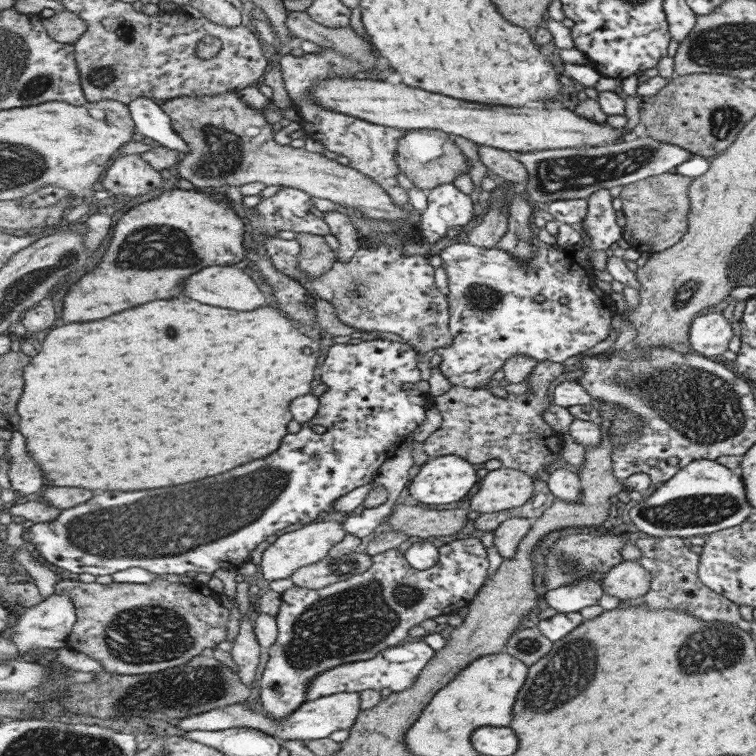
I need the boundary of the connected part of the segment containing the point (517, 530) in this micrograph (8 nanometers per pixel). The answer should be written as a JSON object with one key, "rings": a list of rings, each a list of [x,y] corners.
{"rings":[[[519,516],[504,520],[504,523],[493,531],[494,546],[504,560],[513,560],[517,556],[519,544],[531,530],[533,519]]]}

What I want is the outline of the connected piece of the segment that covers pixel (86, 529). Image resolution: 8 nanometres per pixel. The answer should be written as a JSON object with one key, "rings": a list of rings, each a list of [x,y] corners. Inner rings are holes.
{"rings":[[[377,339],[374,341],[360,342],[359,344],[334,344],[326,353],[327,357],[325,359],[325,362],[320,366],[319,379],[329,389],[320,396],[320,407],[317,411],[317,414],[311,420],[309,420],[309,422],[302,423],[301,429],[297,433],[291,433],[287,435],[286,438],[283,439],[282,446],[279,447],[278,451],[272,452],[269,456],[266,456],[265,458],[255,460],[253,464],[247,464],[247,466],[241,466],[241,468],[235,468],[235,470],[231,470],[231,472],[229,472],[229,480],[227,480],[227,476],[225,476],[225,474],[221,474],[221,476],[215,476],[213,480],[211,480],[211,478],[205,478],[205,480],[201,480],[201,482],[191,482],[191,484],[185,484],[185,486],[173,486],[173,488],[157,488],[157,490],[145,490],[145,492],[103,492],[103,494],[97,494],[97,496],[93,496],[91,500],[84,502],[83,504],[74,506],[70,509],[65,509],[55,520],[52,520],[50,523],[34,523],[34,525],[28,529],[29,543],[32,547],[35,547],[39,551],[40,556],[43,557],[43,559],[50,566],[53,566],[56,569],[64,568],[66,571],[69,571],[70,573],[74,573],[76,575],[87,573],[95,577],[105,575],[112,576],[117,572],[128,570],[128,568],[133,567],[143,568],[144,570],[157,574],[158,576],[164,576],[165,574],[189,575],[189,573],[205,573],[211,575],[217,569],[221,567],[230,567],[230,565],[235,565],[236,572],[237,569],[239,569],[239,567],[242,567],[242,564],[244,564],[245,570],[245,563],[250,561],[253,550],[255,550],[255,548],[257,548],[259,544],[263,544],[263,542],[265,542],[265,540],[267,540],[269,536],[277,534],[277,532],[280,532],[280,530],[283,530],[283,528],[289,528],[289,526],[293,526],[293,524],[308,525],[313,522],[316,522],[317,520],[321,520],[321,518],[327,513],[333,514],[333,512],[335,512],[335,510],[333,509],[333,502],[337,500],[337,497],[343,496],[343,494],[349,494],[351,490],[355,490],[355,488],[359,488],[359,486],[367,484],[368,480],[374,480],[377,474],[379,474],[379,469],[381,468],[381,466],[385,464],[385,461],[388,458],[395,456],[397,454],[397,451],[401,449],[402,446],[404,446],[406,443],[408,443],[411,436],[416,434],[423,427],[427,411],[433,405],[427,398],[427,393],[423,392],[423,390],[419,390],[419,388],[405,389],[404,387],[405,384],[419,384],[419,382],[423,380],[423,378],[421,378],[421,370],[419,370],[419,362],[417,362],[417,354],[418,352],[409,344],[403,344],[403,342],[391,342],[391,340],[386,339]],[[316,424],[325,427],[326,432],[322,434],[316,434],[315,432],[313,432],[313,430],[310,429],[310,426],[315,426]]]}

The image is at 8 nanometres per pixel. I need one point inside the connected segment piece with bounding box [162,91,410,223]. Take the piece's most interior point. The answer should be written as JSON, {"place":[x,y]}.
{"place":[231,144]}

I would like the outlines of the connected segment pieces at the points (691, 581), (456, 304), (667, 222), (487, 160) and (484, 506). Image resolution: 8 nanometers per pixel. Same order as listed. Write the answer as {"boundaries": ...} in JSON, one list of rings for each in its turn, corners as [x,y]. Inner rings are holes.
{"boundaries":[[[[641,536],[632,545],[641,551],[637,563],[651,577],[649,591],[643,595],[643,605],[647,609],[683,610],[697,620],[729,626],[742,625],[738,606],[699,582],[698,556],[685,547],[682,538]]],[[[453,243],[438,254],[441,256],[448,276],[448,303],[450,304],[450,329],[454,334],[453,345],[437,350],[442,361],[440,372],[457,387],[477,389],[487,387],[491,378],[501,375],[505,363],[514,356],[523,355],[534,358],[538,363],[546,360],[561,363],[566,358],[583,353],[583,350],[605,340],[609,334],[609,320],[617,316],[613,302],[595,286],[573,286],[573,284],[591,284],[591,274],[563,274],[575,272],[575,268],[589,272],[587,250],[563,250],[561,264],[565,268],[555,268],[555,247],[536,248],[534,257],[524,265],[512,252],[497,247],[482,247],[471,243]],[[537,296],[544,296],[544,301],[537,302]]],[[[664,172],[623,185],[618,195],[625,217],[625,226],[621,228],[622,239],[639,253],[659,252],[677,243],[688,229],[687,216],[690,207],[686,188],[691,181],[691,177]]],[[[479,145],[478,156],[488,173],[493,173],[495,176],[498,175],[513,183],[528,183],[530,174],[527,167],[512,152],[492,146]]],[[[501,466],[499,469],[489,471],[478,491],[465,505],[469,511],[484,512],[501,512],[504,510],[511,510],[512,508],[520,508],[531,500],[534,493],[535,479],[526,472],[510,469]]]]}

